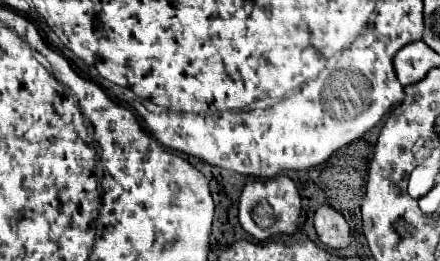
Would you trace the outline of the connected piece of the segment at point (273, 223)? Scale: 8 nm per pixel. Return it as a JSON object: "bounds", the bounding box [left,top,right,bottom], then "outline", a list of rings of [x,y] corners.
{"bounds":[239,176,301,242],"outline":[[[277,176],[271,180],[255,180],[249,182],[241,192],[241,206],[239,206],[239,222],[247,234],[265,242],[277,234],[295,234],[297,222],[301,214],[301,196],[287,176]]]}

